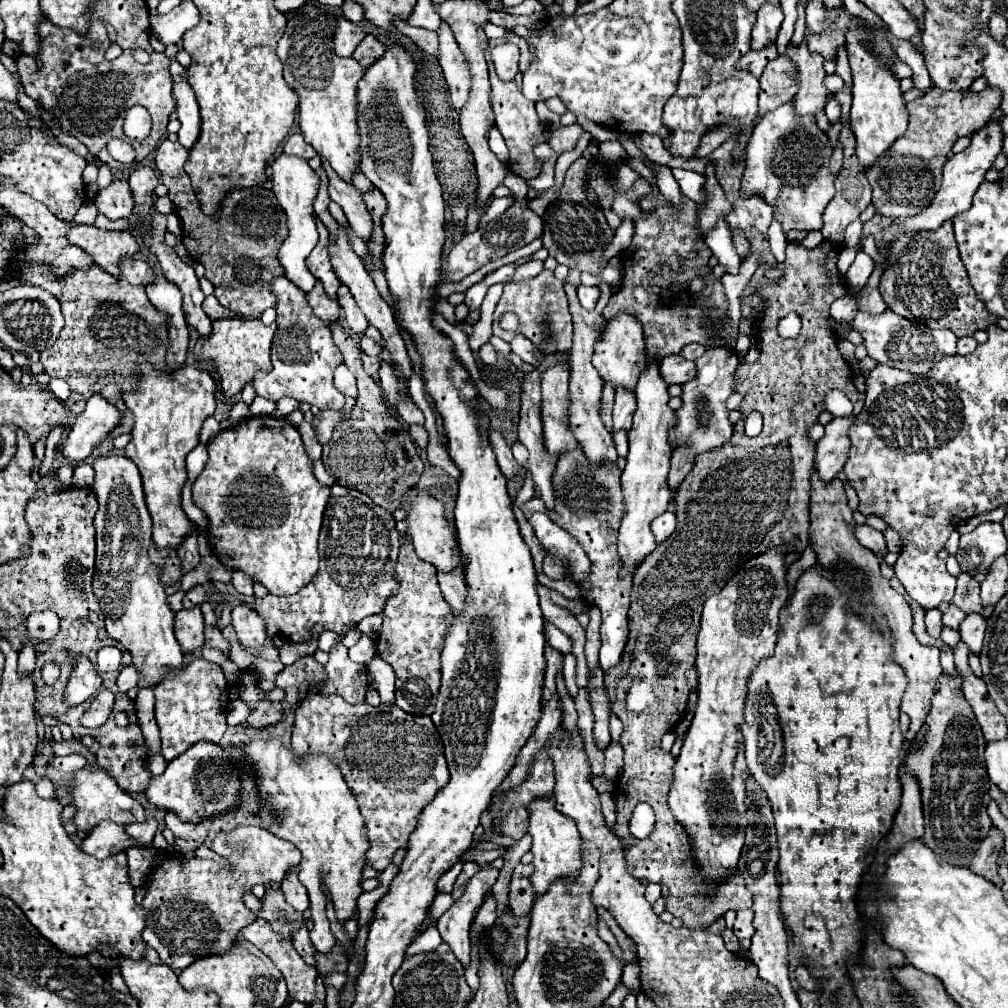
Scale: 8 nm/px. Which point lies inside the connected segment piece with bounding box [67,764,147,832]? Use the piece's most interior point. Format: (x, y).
(97, 797)

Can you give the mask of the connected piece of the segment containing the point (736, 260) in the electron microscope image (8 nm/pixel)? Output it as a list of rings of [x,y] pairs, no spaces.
[[[721,218],[717,222],[719,224],[715,224],[711,230],[707,230],[707,236],[703,238],[703,242],[719,258],[719,264],[723,264],[723,266],[729,268],[729,274],[737,274],[741,258],[737,256],[737,250],[733,248],[729,226]]]

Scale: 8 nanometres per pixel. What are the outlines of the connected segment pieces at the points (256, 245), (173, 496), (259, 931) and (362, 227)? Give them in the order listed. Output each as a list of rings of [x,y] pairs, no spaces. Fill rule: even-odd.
[[[163,140],[155,154],[155,166],[161,174],[161,182],[169,188],[167,198],[173,202],[183,226],[181,242],[187,248],[187,254],[205,266],[205,278],[215,286],[215,296],[221,306],[241,314],[243,318],[261,318],[267,308],[275,306],[271,280],[285,276],[281,262],[277,260],[277,250],[287,238],[285,212],[281,210],[273,190],[255,186],[229,192],[229,196],[221,202],[219,220],[205,216],[191,188],[191,180],[183,170],[185,160],[187,150],[179,142]]]
[[[141,364],[141,376],[137,380],[139,390],[135,394],[123,392],[123,400],[135,418],[135,426],[131,430],[133,438],[125,452],[137,464],[143,478],[157,550],[177,548],[185,536],[195,530],[199,532],[181,508],[181,490],[187,482],[185,458],[199,444],[199,432],[205,418],[215,412],[217,384],[209,372],[195,366],[183,366],[177,372],[157,372],[153,366]]]
[[[261,918],[245,926],[245,930],[239,932],[239,938],[251,942],[253,946],[257,946],[263,954],[267,954],[273,960],[273,964],[285,976],[289,994],[295,1000],[313,1002],[317,970],[305,964],[305,960],[293,948],[291,940],[281,940],[279,934],[275,934],[271,926]]]
[[[323,160],[323,168],[329,176],[329,198],[343,208],[353,232],[363,242],[371,242],[373,218],[361,198],[361,192],[353,184],[341,182],[341,178],[337,178],[337,174],[333,174],[333,170],[329,170],[329,164],[325,164],[325,160]]]

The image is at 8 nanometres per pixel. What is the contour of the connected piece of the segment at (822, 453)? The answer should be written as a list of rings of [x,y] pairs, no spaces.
[[[855,416],[835,418],[825,426],[825,436],[817,442],[817,454],[815,464],[817,472],[823,482],[833,480],[845,466],[849,456],[849,428],[853,426]]]

